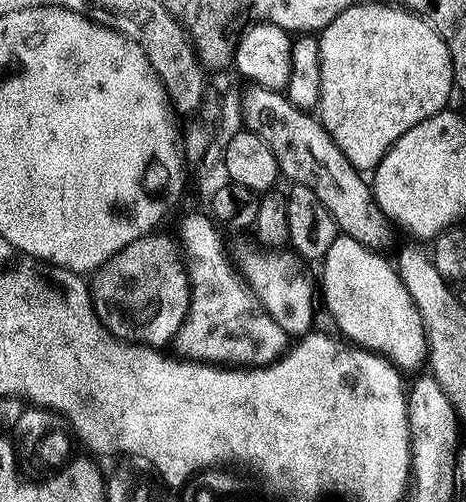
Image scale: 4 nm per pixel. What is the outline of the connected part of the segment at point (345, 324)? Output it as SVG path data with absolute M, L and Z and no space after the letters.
M337 234L330 250L326 250L322 267L324 267L324 288L322 284L322 304L340 327L339 335L343 339L376 352L397 368L407 370L425 363L428 355L428 335L424 332L424 322L420 312L410 298L410 290L402 282L400 273L394 267L393 261L388 261L387 255L362 246L362 242L354 242L354 238Z

